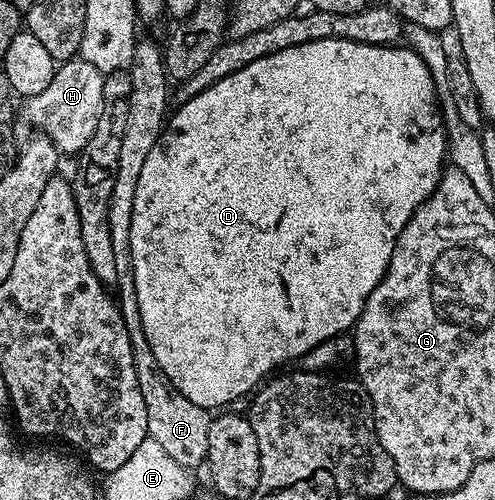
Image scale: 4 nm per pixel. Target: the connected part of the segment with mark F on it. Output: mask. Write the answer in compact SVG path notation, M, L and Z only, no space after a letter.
M139 40L135 44L128 72L132 83L130 106L124 127L124 143L120 143L118 173L114 176L114 189L108 195L110 210L106 213L106 219L110 223L110 265L114 268L115 279L118 280L116 297L120 302L122 318L130 332L140 395L144 395L144 403L148 411L149 440L160 443L160 447L164 447L164 451L168 451L168 455L172 455L176 463L180 463L183 467L191 467L190 465L203 464L207 460L208 435L212 417L207 410L192 403L192 399L184 399L184 395L176 391L176 387L158 368L140 323L140 311L134 290L134 275L130 268L130 216L136 191L136 179L140 179L140 170L144 167L144 159L148 159L148 151L152 151L159 135L162 134L164 118L168 113L168 108L166 109L168 74L164 68L163 50Z

